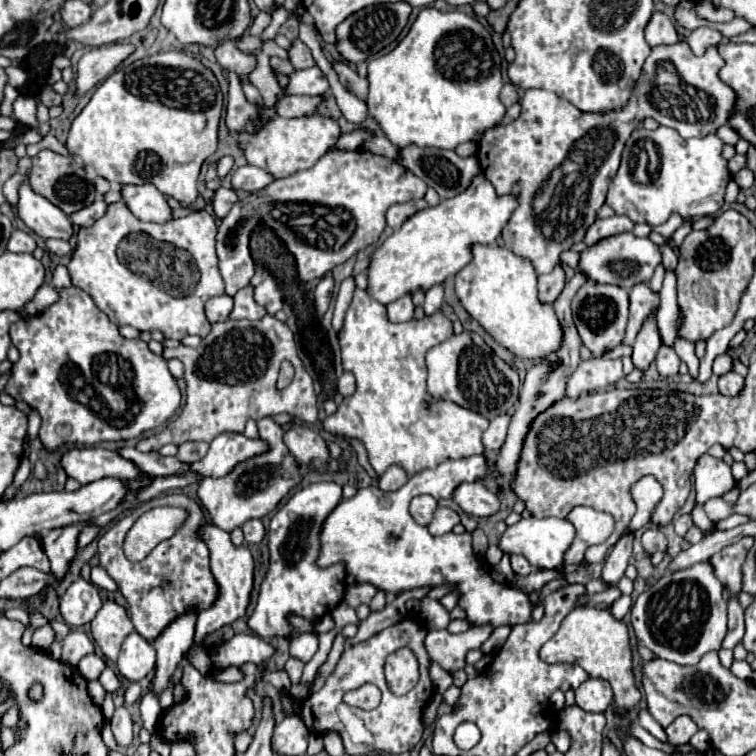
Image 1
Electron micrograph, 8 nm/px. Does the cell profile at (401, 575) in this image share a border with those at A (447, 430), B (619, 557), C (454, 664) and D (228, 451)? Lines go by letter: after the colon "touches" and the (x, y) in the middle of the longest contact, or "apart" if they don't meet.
A: touches (445, 460)
B: apart
C: touches (484, 624)
D: apart

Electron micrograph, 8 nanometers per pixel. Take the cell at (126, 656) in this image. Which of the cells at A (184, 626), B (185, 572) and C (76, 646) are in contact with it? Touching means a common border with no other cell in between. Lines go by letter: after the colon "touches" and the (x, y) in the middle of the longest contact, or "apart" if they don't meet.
A: touches (155, 654)
B: touches (141, 635)
C: apart

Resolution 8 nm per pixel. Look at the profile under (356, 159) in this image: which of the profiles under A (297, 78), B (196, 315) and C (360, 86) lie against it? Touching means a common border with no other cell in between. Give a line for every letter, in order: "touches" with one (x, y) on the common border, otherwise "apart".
A: apart
B: touches (218, 261)
C: apart

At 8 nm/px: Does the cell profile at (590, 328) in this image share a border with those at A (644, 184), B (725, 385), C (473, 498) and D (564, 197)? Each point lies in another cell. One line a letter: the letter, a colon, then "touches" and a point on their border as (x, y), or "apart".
A: apart
B: apart
C: apart
D: apart

